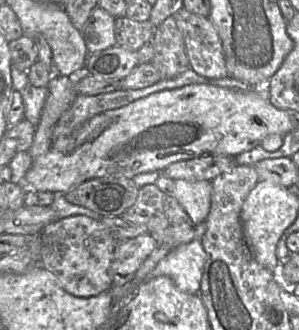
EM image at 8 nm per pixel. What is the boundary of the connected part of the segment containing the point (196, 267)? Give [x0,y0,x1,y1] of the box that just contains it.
[150,240,206,294]

